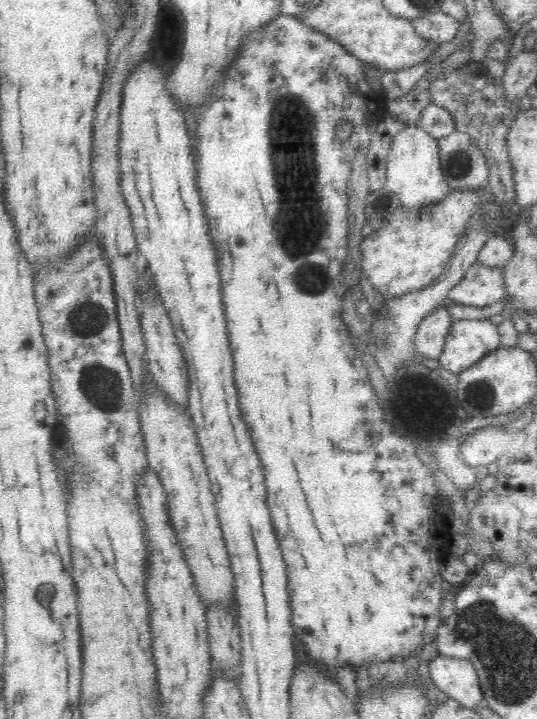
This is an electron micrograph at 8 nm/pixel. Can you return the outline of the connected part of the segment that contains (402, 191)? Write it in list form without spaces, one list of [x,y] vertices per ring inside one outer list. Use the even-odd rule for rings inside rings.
[[[415,125],[388,128],[375,163],[375,178],[397,195],[400,207],[421,208],[438,204],[451,191],[443,179],[439,139]]]

